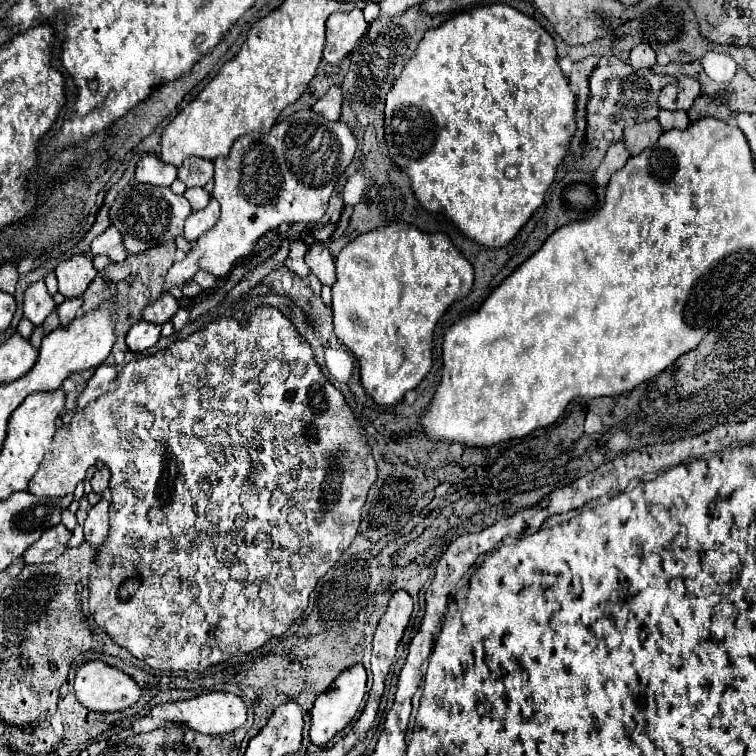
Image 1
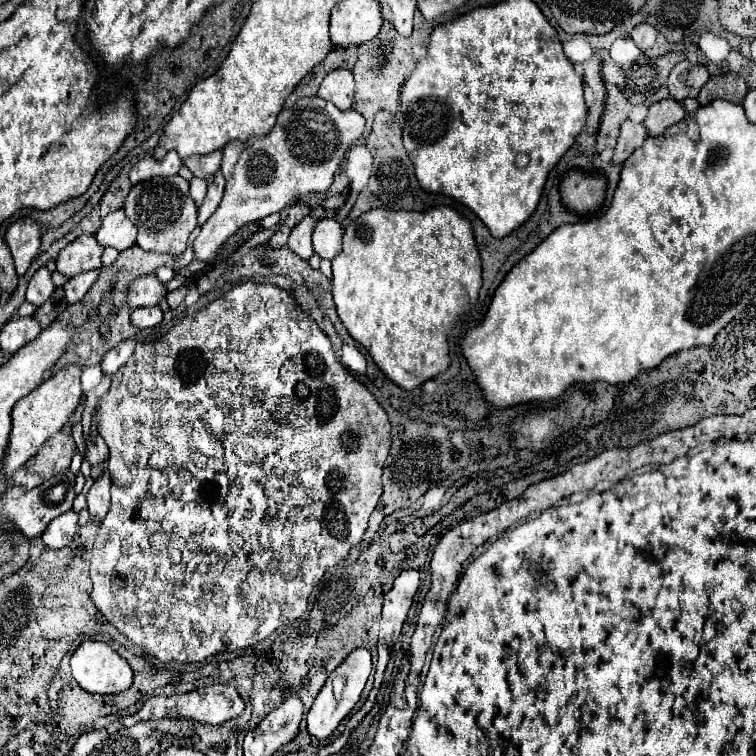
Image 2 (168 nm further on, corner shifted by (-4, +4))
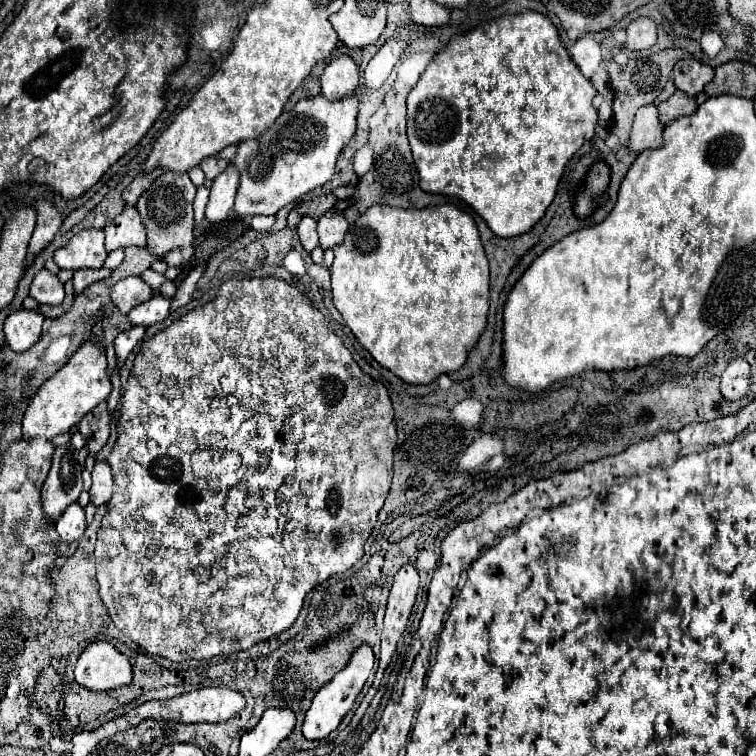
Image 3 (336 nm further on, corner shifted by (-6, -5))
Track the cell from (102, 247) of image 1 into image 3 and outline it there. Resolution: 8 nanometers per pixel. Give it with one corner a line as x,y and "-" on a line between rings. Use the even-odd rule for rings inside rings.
126,207
110,225
104,227
106,233
106,251
126,249
132,245
146,245
146,231
140,221
140,215
134,207

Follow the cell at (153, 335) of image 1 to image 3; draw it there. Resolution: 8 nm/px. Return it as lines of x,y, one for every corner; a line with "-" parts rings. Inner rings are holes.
154,295
150,301
140,303
128,313
128,319
132,325
144,325
150,327
154,323
162,323
170,313
170,299
162,295

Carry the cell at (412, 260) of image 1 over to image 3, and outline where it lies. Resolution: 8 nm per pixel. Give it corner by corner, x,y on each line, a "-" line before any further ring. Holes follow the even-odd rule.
374,205
364,215
358,217
358,221
348,229
346,239
342,245
334,249
334,263
330,267
332,273
332,295
334,305
342,313
346,325
356,335
358,343
370,353
372,359
376,359
382,367
390,369
396,377
400,377
404,383
410,385
428,385
440,377
440,373
452,373
460,369
466,361
468,351
478,341
480,333
486,327
486,315
488,315
488,259
484,255
480,235
476,229
474,219
456,209
454,205
438,205
438,207
426,207
426,209
396,209
388,205

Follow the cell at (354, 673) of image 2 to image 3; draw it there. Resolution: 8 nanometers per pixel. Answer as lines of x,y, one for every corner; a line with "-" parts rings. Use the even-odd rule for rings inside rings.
370,645
358,647
354,651
354,655
350,657
350,663
340,673
336,673
336,677
314,695
312,705
310,705
310,709
306,713
306,719
304,719
304,725
302,725
302,733
304,733
306,739
320,741
320,739
326,739
332,731
338,729
344,715
354,707
354,701
360,695
372,667
374,667
374,653
372,653

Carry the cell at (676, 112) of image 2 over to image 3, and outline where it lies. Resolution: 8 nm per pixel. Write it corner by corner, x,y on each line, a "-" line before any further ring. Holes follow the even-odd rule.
676,91
668,101
658,105
658,119
662,121
662,125
668,125
670,121
690,115
694,111
696,111
696,101
684,95
682,91

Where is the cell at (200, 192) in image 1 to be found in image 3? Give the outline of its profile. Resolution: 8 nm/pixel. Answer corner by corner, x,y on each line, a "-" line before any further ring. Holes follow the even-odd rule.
202,185
202,187
198,187
196,199
194,199
194,219
196,219
196,223
200,223
204,219
206,203
208,203
208,189

